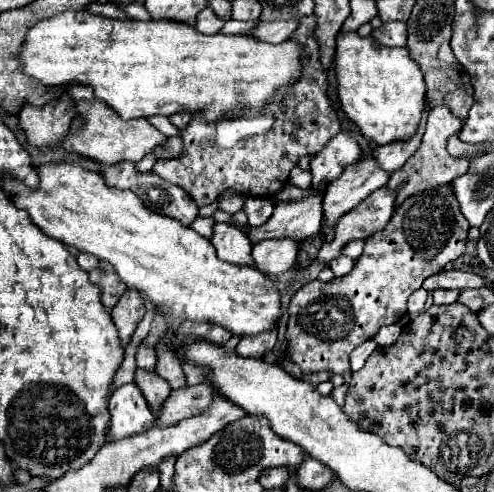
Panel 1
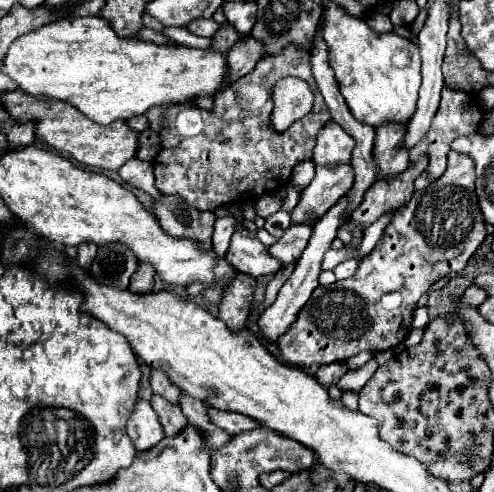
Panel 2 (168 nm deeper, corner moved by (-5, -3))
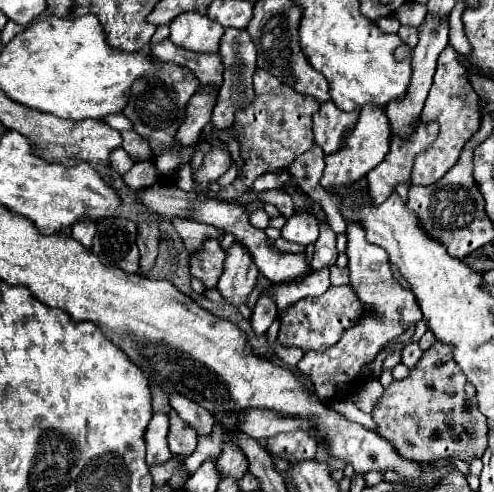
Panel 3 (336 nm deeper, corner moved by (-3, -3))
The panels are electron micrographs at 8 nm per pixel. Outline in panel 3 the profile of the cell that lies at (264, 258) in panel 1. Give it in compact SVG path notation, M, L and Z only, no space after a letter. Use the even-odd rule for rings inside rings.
M296 213L282 227L282 237L290 243L310 245L318 239L318 221L314 219L314 215Z

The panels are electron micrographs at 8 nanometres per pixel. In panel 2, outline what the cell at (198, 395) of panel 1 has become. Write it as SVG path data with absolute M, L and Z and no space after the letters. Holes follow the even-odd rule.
M208 409L208 415L210 415L212 423L216 423L220 429L228 431L230 435L238 435L242 431L260 427L260 423L256 419L240 415L240 413L224 413L224 411L216 411L216 409Z

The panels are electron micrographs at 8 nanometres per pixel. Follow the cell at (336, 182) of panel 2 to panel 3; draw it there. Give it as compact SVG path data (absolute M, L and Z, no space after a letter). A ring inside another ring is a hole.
M364 107L360 111L360 119L354 127L354 131L346 137L346 145L326 157L326 169L322 173L320 185L324 189L338 189L350 183L356 183L360 177L364 177L370 169L374 169L388 153L390 143L390 127L386 123L386 113L382 107Z

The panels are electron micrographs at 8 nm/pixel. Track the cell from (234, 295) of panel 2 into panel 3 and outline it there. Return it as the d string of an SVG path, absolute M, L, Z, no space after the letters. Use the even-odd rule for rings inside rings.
M234 243L228 249L226 261L224 261L224 273L218 281L218 291L224 297L224 301L234 305L246 319L252 313L246 301L256 287L256 277L258 277L258 267L254 265L252 257L242 245Z

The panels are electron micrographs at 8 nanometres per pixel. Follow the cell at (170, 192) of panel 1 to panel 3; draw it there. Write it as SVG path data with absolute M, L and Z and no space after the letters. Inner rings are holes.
M216 239L202 241L200 249L190 253L190 273L198 277L206 287L216 287L218 277L222 275L224 251Z

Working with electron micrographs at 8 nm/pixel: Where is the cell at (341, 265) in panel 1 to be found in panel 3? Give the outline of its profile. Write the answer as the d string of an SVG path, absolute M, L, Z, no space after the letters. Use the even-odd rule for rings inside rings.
M332 265L330 267L330 279L332 279L332 285L348 285L350 283L350 271L348 267L338 267L338 265Z

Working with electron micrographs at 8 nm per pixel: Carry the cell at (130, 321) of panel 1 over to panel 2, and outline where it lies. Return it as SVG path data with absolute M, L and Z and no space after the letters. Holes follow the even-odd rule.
M140 263L130 279L130 289L136 293L150 293L154 287L154 269L148 263Z

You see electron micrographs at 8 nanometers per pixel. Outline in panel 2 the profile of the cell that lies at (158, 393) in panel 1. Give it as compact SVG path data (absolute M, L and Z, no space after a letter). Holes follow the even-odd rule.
M154 395L152 397L152 407L158 411L158 417L160 417L160 423L166 431L166 437L180 435L180 431L188 425L188 419L184 417L184 413L178 405L172 405L166 399L160 399L158 395Z

